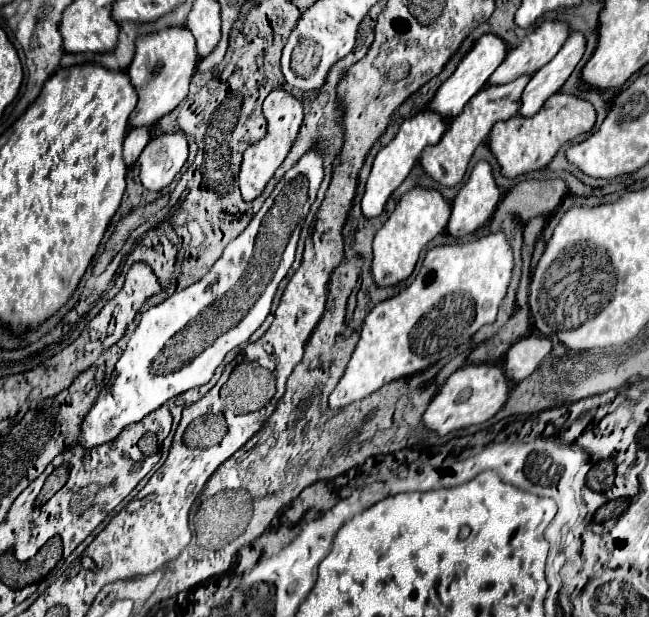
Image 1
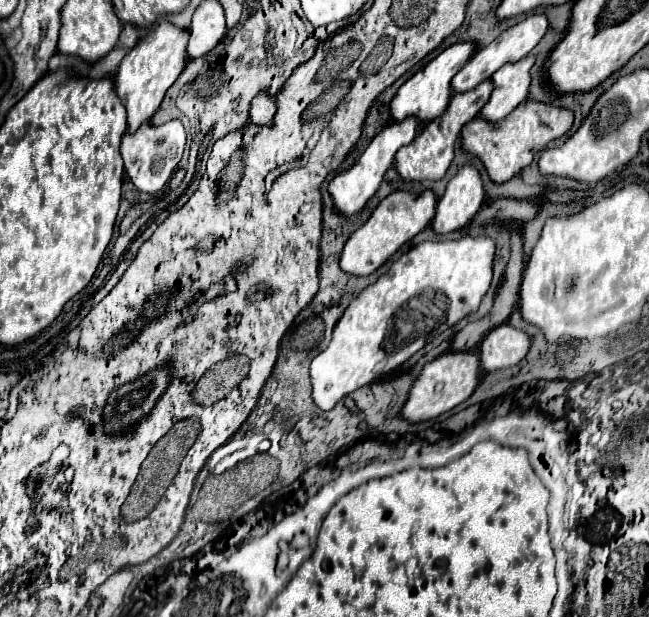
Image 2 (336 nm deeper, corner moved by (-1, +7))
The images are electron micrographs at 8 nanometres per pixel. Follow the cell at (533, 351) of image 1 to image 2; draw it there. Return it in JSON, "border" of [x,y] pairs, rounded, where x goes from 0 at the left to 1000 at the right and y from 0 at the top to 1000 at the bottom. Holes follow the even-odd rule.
{"border":[[[773,525],[743,551],[740,593],[749,603],[795,593],[814,574],[814,564],[817,564],[817,548],[810,538],[786,525]]]}

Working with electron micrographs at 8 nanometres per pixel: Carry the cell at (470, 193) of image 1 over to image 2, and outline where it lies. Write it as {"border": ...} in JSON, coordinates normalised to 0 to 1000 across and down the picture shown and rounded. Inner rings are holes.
{"border":[[[718,266],[690,295],[684,318],[675,324],[666,373],[672,379],[690,379],[715,370],[746,327],[746,298],[740,279]]]}

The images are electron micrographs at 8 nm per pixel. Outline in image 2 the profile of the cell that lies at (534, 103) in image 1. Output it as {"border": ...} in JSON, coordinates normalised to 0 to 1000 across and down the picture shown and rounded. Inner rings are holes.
{"border":[[[810,91],[792,104],[773,107],[761,123],[761,149],[752,162],[752,169],[743,175],[740,188],[767,198],[770,191],[780,191],[801,165],[814,159],[814,139],[820,133],[817,110],[823,107],[826,91]]]}

